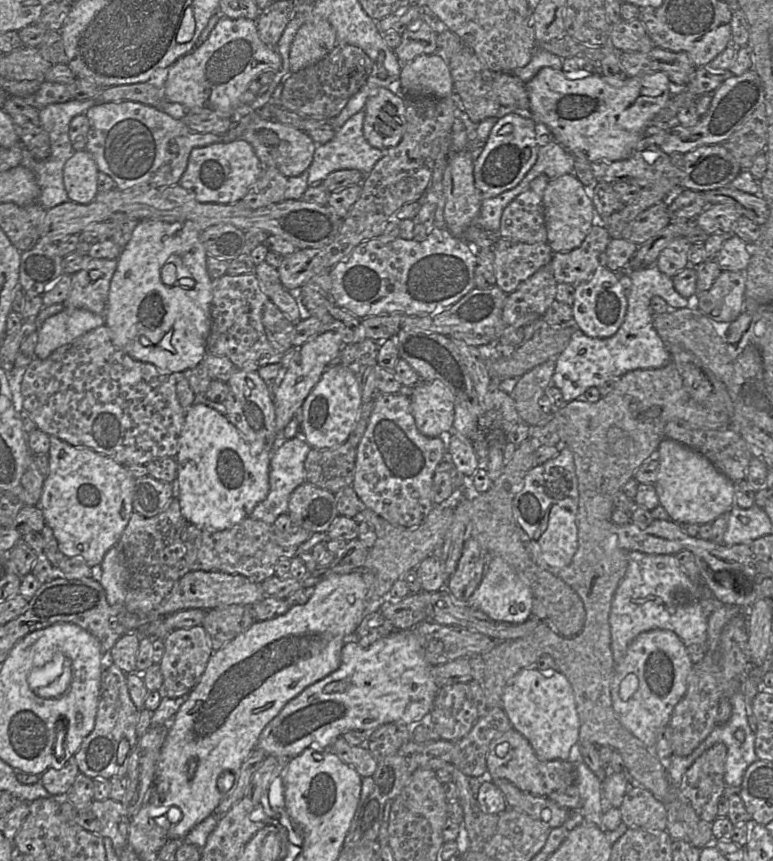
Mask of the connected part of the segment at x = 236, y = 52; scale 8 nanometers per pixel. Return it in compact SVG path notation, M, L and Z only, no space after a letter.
M222 16L200 46L169 67L162 91L168 102L179 103L187 111L214 111L233 121L235 111L241 106L241 96L250 82L264 71L277 72L281 66L282 58L276 47L260 39L256 21Z

